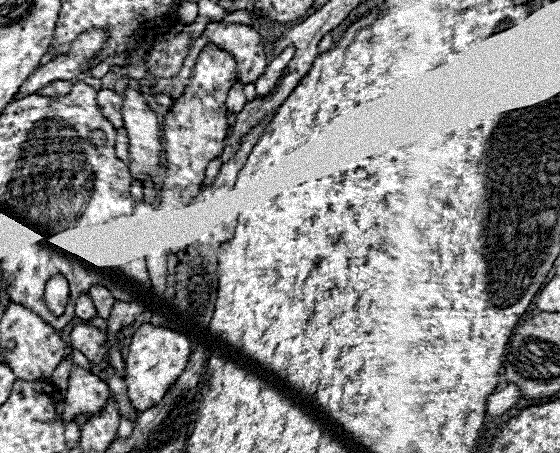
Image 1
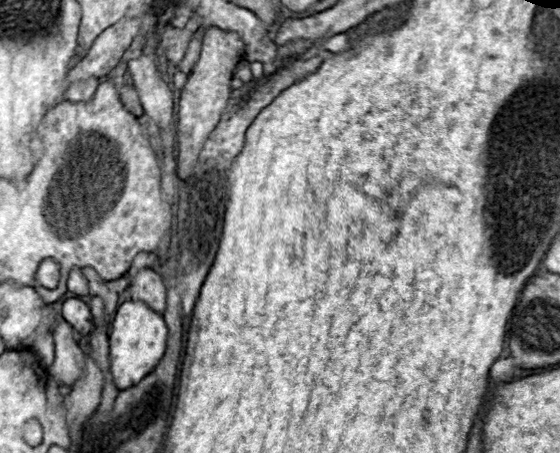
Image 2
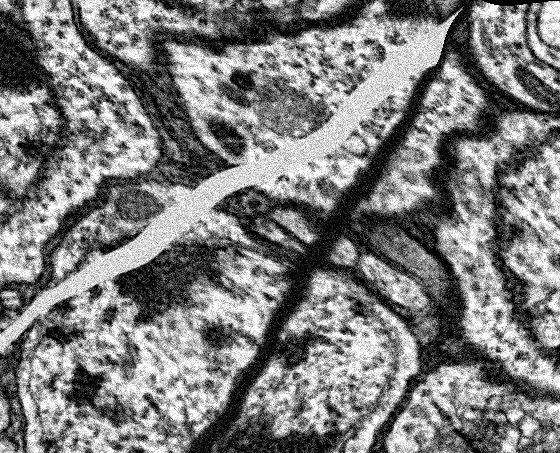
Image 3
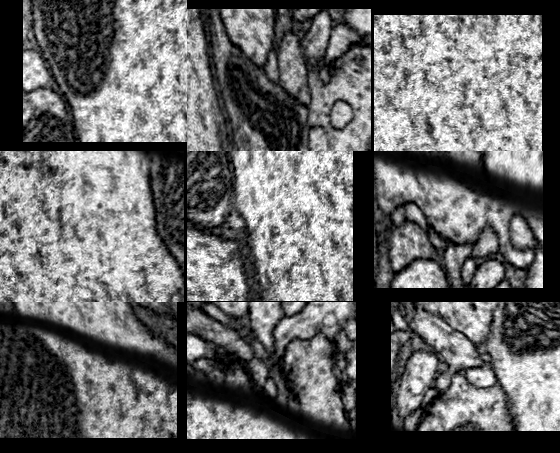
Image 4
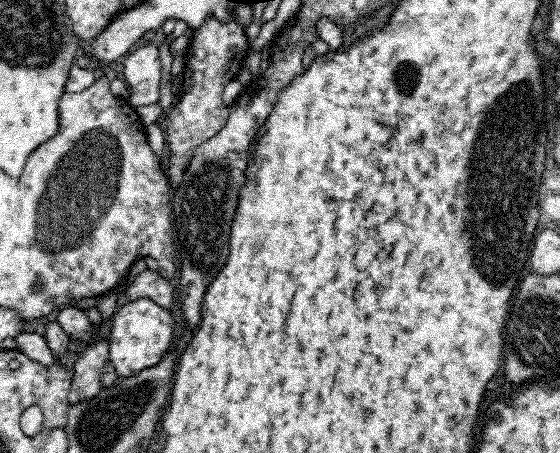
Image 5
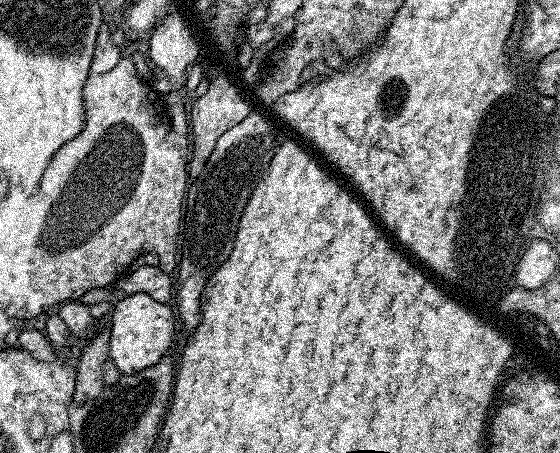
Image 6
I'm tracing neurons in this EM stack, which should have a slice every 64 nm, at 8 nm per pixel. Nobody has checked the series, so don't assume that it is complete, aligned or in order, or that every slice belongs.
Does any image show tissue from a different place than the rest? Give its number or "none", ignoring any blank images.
3

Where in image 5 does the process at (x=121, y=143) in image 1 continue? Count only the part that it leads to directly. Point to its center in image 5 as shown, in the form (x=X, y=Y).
(x=149, y=114)

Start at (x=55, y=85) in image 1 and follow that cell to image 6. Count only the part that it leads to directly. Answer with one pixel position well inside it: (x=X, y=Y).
(x=107, y=55)

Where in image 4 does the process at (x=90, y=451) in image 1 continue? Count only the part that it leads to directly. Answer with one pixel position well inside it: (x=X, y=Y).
(x=292, y=67)

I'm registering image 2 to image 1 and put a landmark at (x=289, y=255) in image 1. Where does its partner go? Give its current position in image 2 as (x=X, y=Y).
(x=287, y=193)

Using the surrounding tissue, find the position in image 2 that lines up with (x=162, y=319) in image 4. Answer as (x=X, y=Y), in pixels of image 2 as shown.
(x=376, y=25)

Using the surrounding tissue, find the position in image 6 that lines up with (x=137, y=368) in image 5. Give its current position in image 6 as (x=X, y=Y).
(x=139, y=366)

